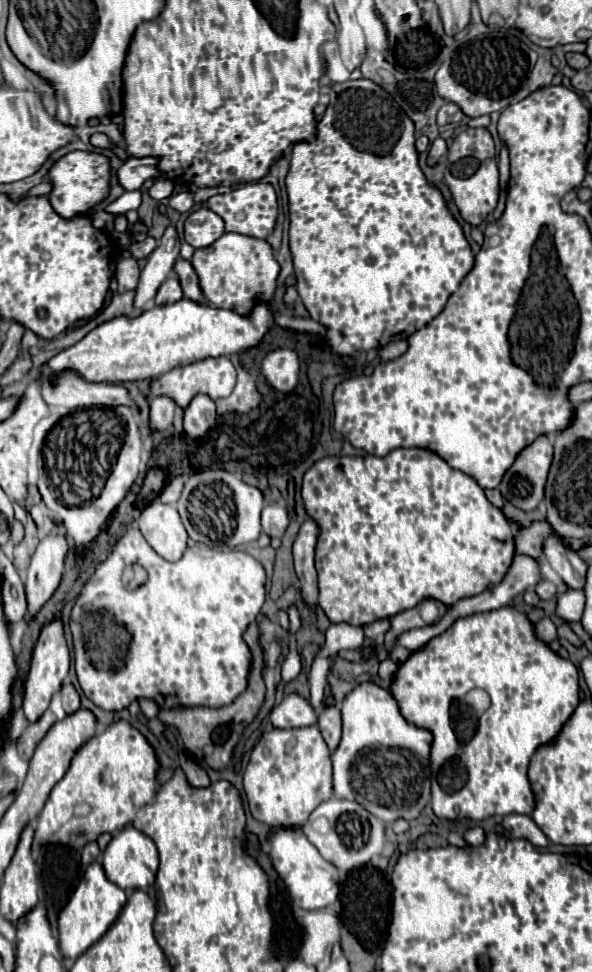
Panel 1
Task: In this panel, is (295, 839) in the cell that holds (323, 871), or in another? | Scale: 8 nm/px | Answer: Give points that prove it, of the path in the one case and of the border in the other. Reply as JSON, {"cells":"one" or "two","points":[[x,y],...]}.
{"cells":"one","points":[[309,858]]}

